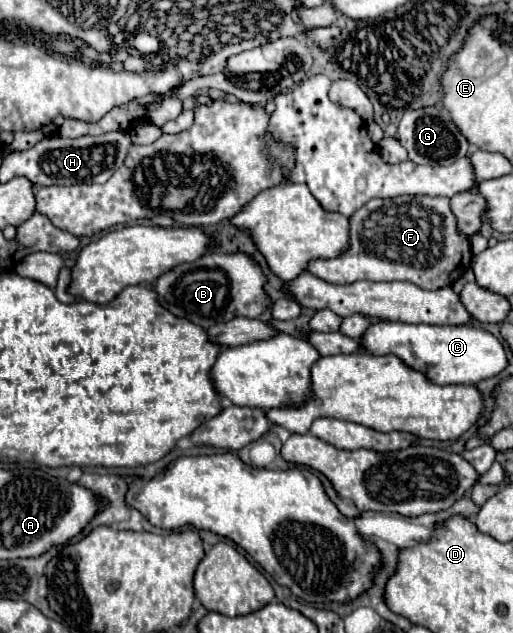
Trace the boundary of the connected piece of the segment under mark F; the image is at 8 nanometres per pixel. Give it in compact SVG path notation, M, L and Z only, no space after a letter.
M400 195L396 199L370 199L350 217L350 249L336 259L310 261L308 271L328 283L356 281L410 281L422 289L440 289L462 277L472 251L466 235L456 231L448 197Z

